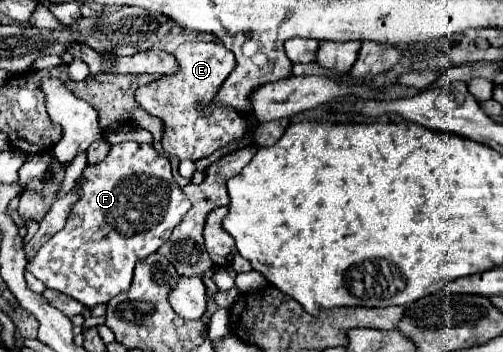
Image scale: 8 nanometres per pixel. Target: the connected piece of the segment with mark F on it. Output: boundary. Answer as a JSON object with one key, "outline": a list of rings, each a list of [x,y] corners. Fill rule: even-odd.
{"outline":[[[142,143],[112,145],[108,157],[98,165],[88,165],[76,183],[80,197],[72,205],[64,229],[42,245],[42,249],[28,261],[26,269],[48,289],[56,289],[92,309],[104,301],[110,301],[114,295],[128,291],[136,261],[156,253],[158,247],[170,239],[174,227],[180,225],[182,217],[188,213],[190,201],[176,185],[170,161],[152,145]]]}

